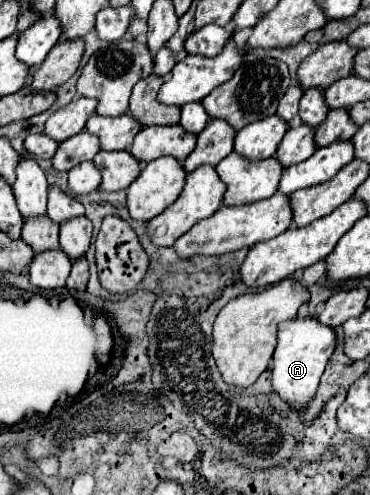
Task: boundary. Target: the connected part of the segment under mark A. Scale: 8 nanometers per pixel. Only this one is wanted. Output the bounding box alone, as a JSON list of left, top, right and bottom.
[273,316,337,412]

